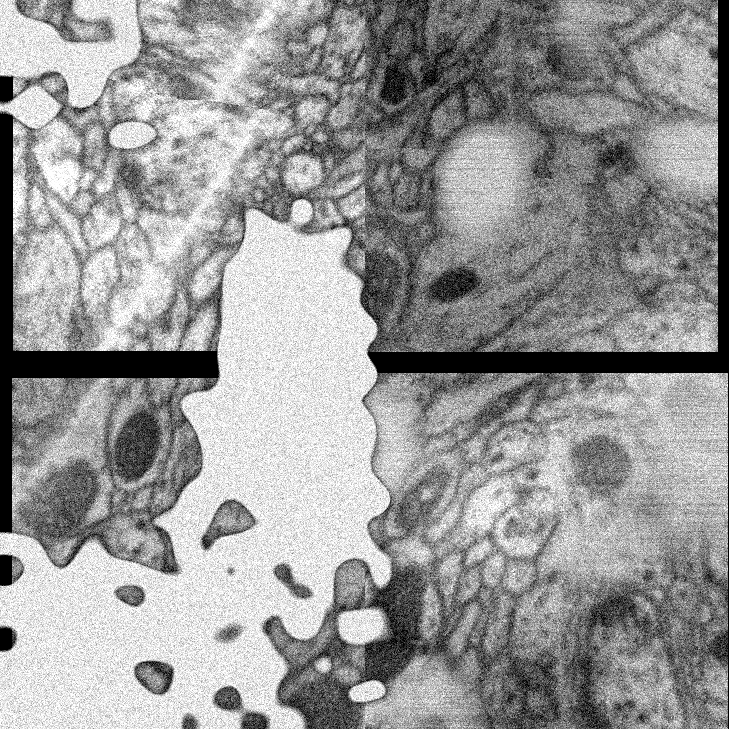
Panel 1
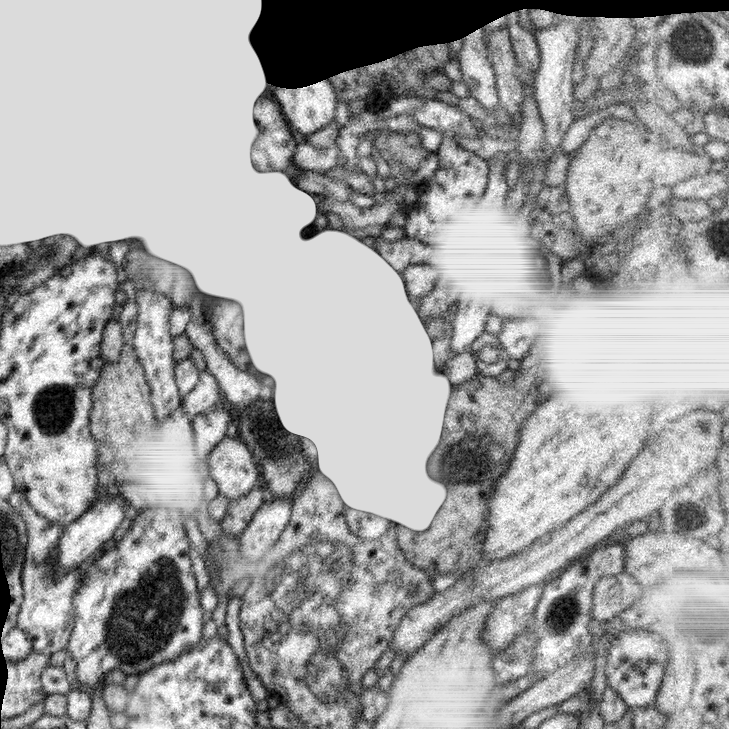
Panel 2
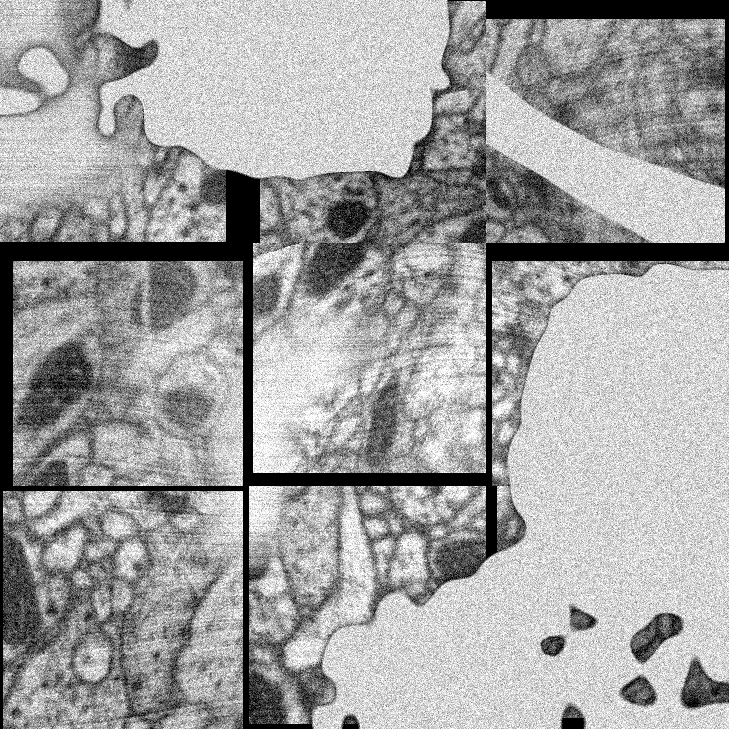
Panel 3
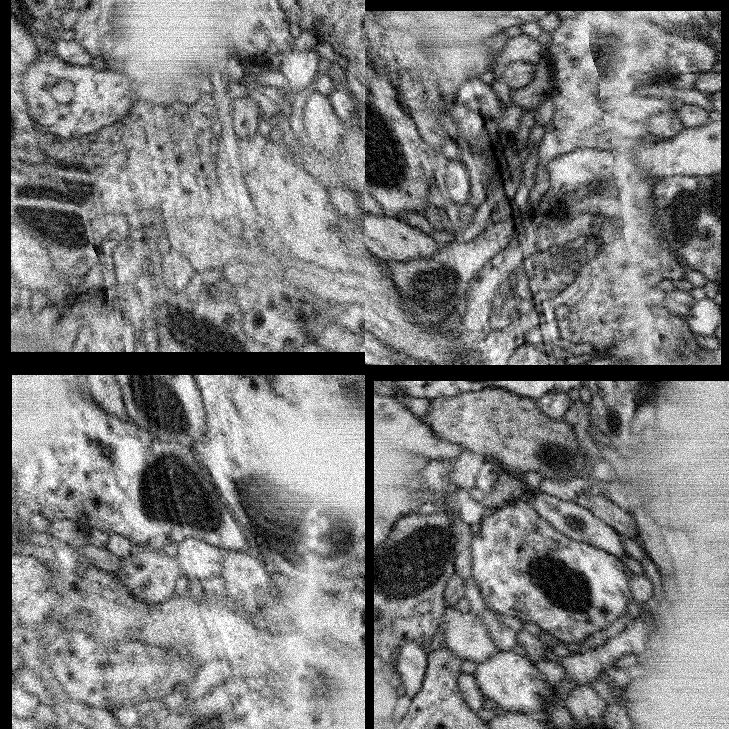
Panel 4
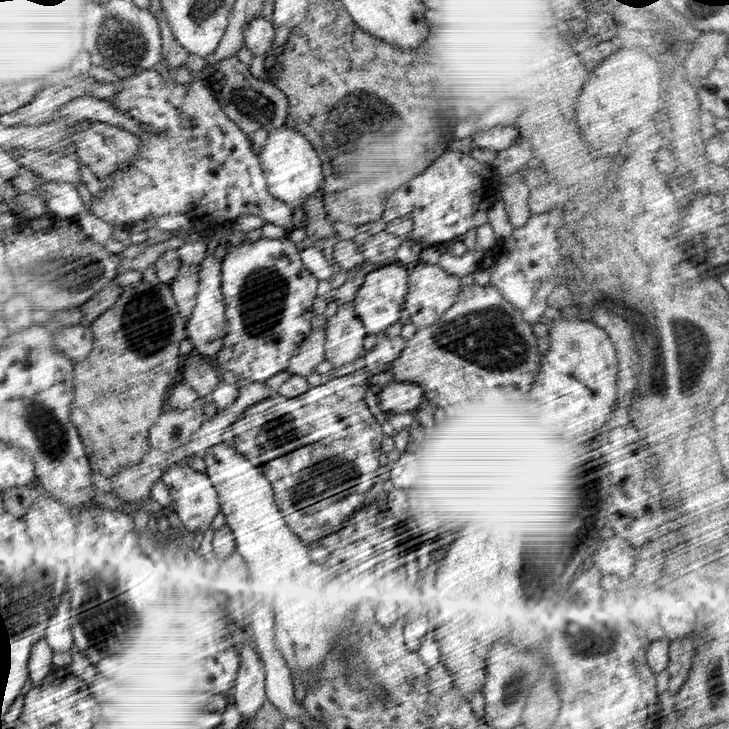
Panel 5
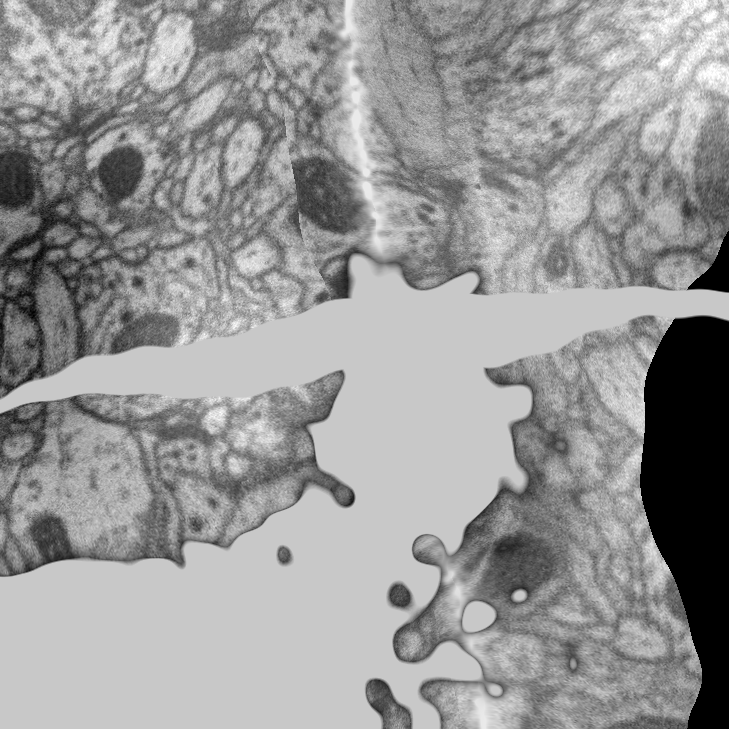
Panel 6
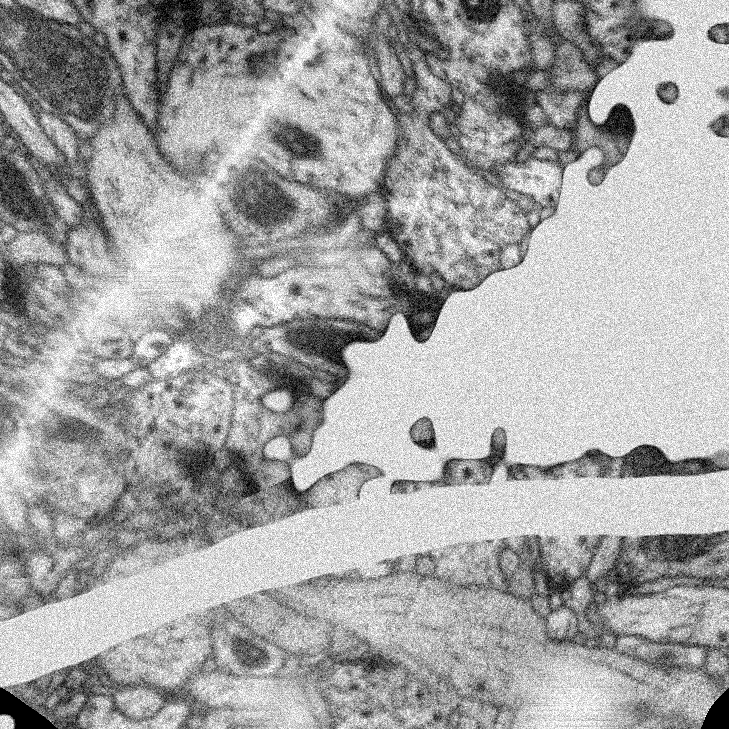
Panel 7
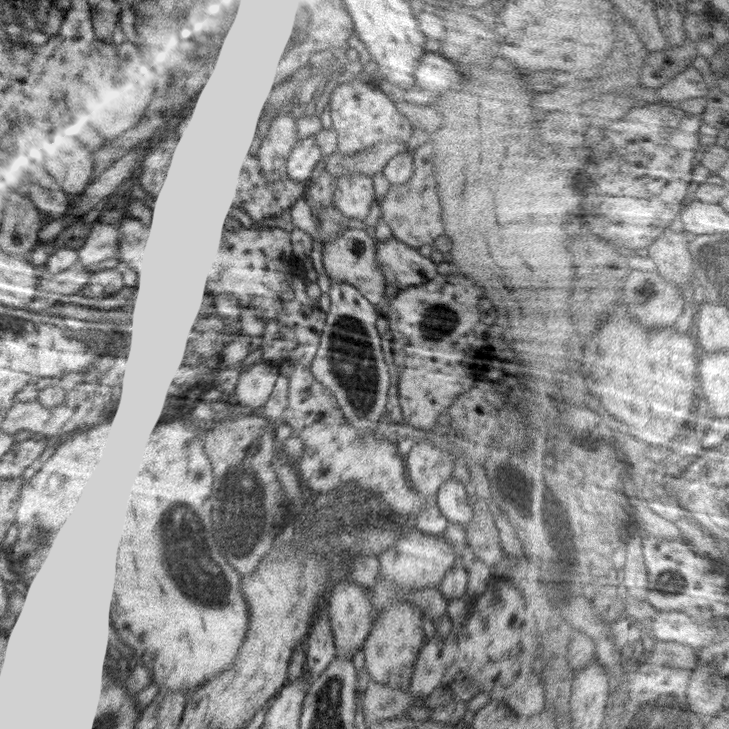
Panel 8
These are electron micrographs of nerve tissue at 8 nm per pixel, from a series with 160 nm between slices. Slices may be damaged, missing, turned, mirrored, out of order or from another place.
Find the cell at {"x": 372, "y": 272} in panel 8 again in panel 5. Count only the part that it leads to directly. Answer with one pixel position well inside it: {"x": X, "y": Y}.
{"x": 399, "y": 397}

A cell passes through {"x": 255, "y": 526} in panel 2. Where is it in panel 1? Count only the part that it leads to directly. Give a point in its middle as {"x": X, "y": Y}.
{"x": 192, "y": 383}

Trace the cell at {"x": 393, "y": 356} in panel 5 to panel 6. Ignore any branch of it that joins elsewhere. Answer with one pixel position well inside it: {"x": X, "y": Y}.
{"x": 140, "y": 319}

